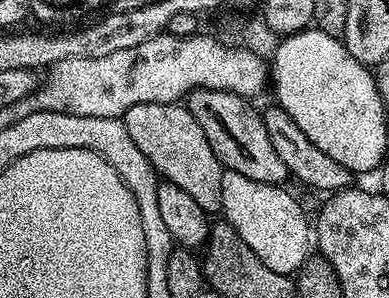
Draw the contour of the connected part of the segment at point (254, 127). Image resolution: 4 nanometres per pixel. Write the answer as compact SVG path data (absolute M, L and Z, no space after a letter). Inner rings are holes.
M195 88L185 98L186 108L197 118L201 130L205 130L205 138L209 138L209 146L213 146L213 154L217 154L224 169L237 171L256 182L282 185L288 179L285 162L281 162L265 134L262 115L247 104L250 103L237 94L208 88Z

